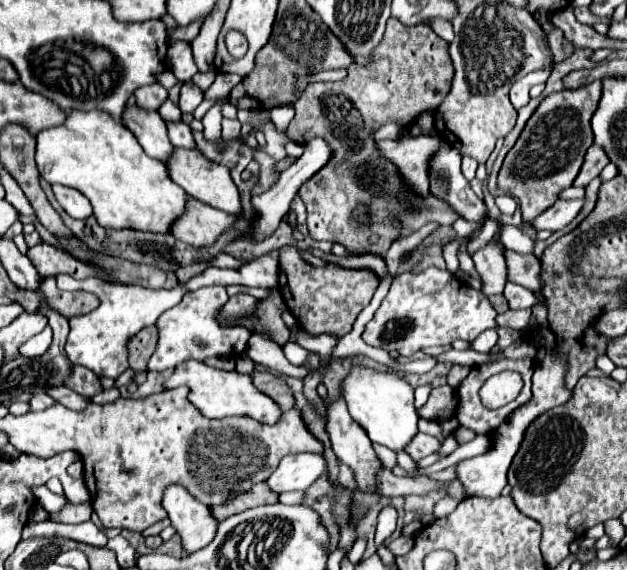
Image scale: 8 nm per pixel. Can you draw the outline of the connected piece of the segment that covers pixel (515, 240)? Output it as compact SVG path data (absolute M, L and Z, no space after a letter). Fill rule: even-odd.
M504 226L502 232L500 232L500 236L504 238L504 244L506 244L508 250L516 250L516 252L528 254L528 252L532 252L532 248L534 248L532 240L530 240L528 236L524 238L524 234L522 234L516 226Z

